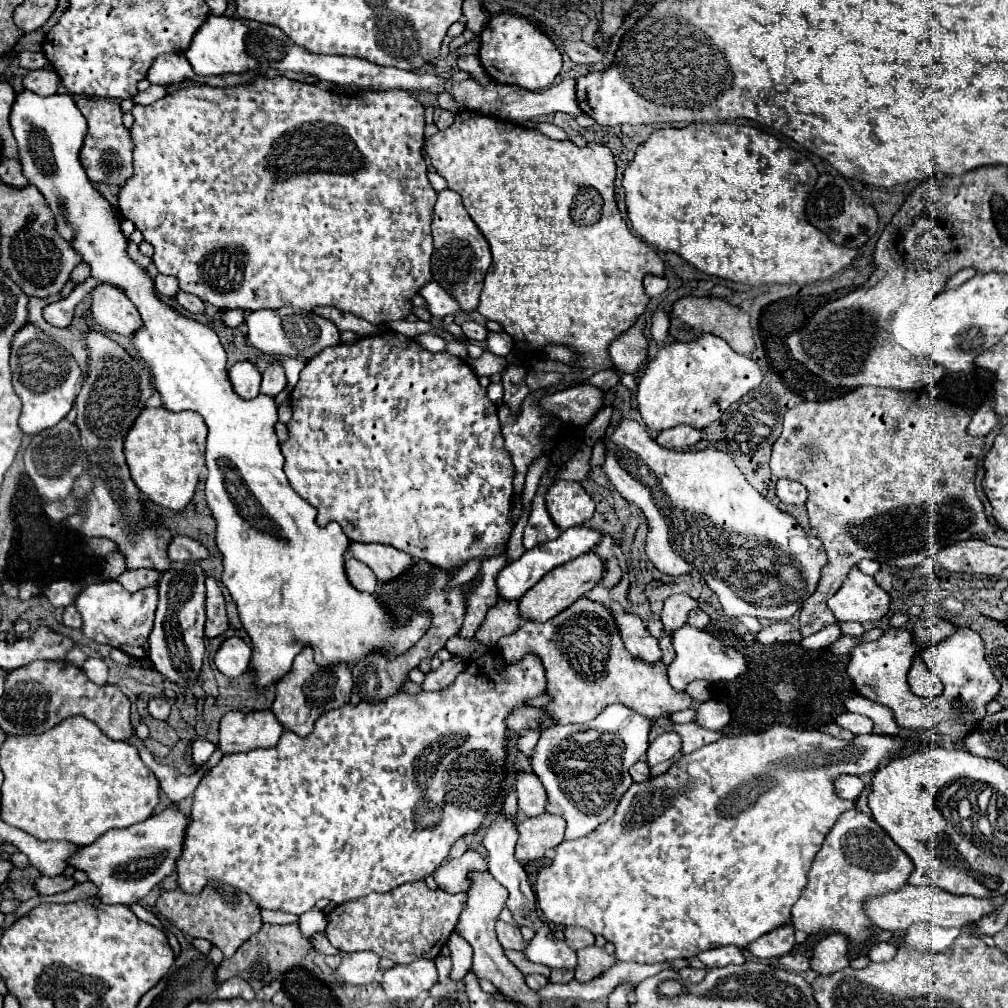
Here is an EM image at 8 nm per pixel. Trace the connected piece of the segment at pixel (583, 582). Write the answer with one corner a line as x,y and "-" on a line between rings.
590,550
588,554
582,554
580,558
574,558
572,562
566,562
564,566
558,566
552,570
552,574
546,574
524,598
520,598
520,614
522,618
534,618
540,622
546,622
548,618
554,618
562,610
566,610
570,604
574,604
580,596
584,596
588,590
592,590
604,576
606,566
604,560

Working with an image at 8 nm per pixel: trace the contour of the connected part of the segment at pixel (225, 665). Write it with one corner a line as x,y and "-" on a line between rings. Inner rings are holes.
232,636
216,652
214,664
226,678
240,678
248,672
250,656
252,656
252,648
242,638

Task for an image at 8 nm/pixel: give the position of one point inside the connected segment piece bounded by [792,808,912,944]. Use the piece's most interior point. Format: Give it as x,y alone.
857,860

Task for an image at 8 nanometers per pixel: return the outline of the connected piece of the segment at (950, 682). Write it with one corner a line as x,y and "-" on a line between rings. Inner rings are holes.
892,628
884,632
878,640
864,642
852,652
848,676
852,678
856,692
892,708
894,718
900,726
930,728
938,734
962,738
964,734
972,732
976,724
984,718
986,702
996,698
1000,690
1000,684
986,662
982,638
970,628
958,628
956,634
952,634
944,642
938,642
936,646
928,648
924,652
924,664
942,680
944,692
934,698
922,698
912,694
908,686
908,670
912,666
912,648
908,648
908,640
912,640
910,636
912,634
908,630

